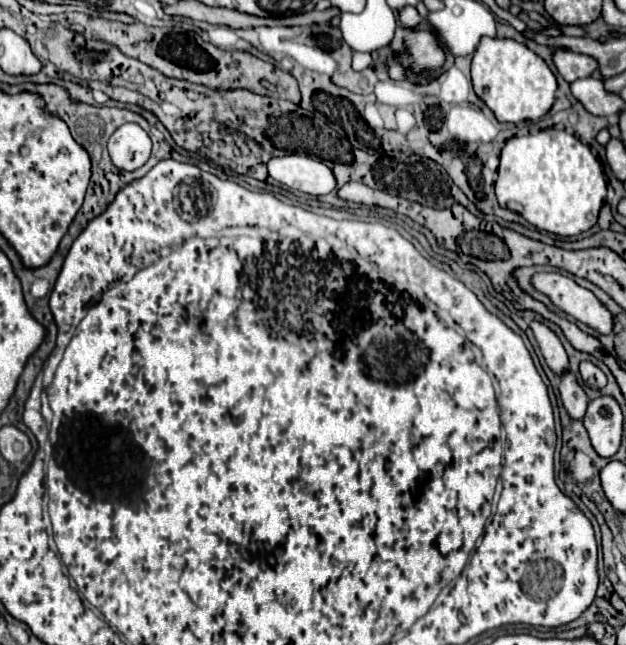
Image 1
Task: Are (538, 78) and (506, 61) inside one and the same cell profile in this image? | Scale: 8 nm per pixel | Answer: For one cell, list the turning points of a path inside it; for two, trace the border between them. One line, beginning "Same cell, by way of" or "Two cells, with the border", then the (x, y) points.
Same cell, by way of (526, 74)

